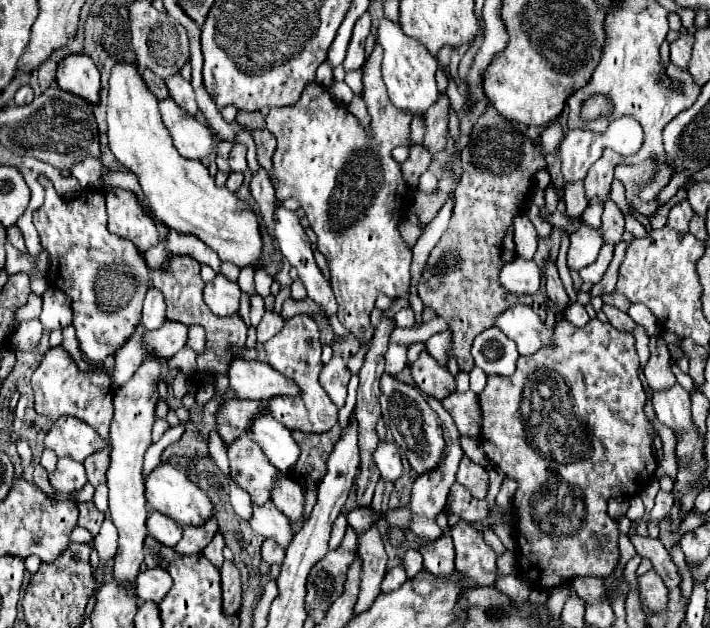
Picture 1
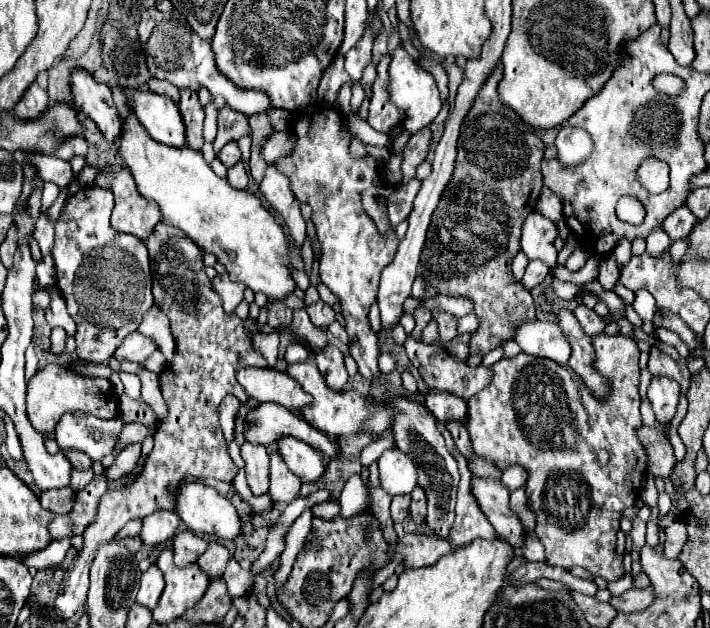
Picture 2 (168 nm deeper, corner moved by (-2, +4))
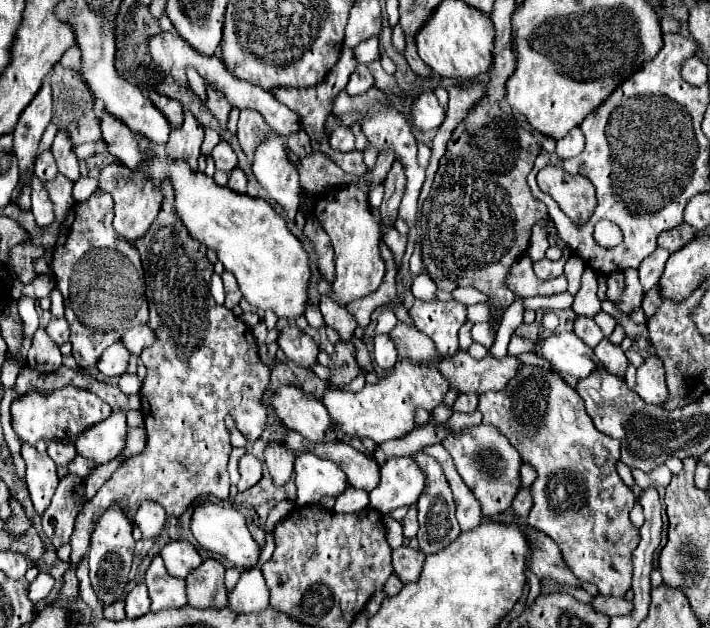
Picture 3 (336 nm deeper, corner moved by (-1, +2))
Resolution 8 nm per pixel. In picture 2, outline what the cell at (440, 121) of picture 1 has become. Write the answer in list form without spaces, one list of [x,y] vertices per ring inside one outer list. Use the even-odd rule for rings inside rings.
[[[430,127],[420,129],[418,133],[410,135],[406,149],[404,149],[404,161],[402,161],[402,173],[404,173],[404,183],[414,177],[416,167],[426,159],[426,135],[432,135]]]

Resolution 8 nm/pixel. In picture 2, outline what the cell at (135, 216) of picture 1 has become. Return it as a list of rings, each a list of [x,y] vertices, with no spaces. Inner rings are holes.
[[[118,167],[114,171],[114,181],[110,191],[114,193],[114,199],[116,199],[116,205],[112,211],[112,227],[120,233],[130,233],[146,241],[148,235],[154,231],[154,227],[162,221],[162,215],[156,203],[146,201],[138,193],[128,167]]]

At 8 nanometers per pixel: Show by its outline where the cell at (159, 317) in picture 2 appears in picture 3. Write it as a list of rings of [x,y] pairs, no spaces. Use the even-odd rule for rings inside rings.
[[[137,325],[137,327],[129,329],[127,333],[123,333],[123,337],[121,337],[119,341],[127,347],[127,351],[129,351],[131,355],[139,355],[141,349],[147,347],[147,345],[151,345],[153,339],[155,339],[155,337],[153,337],[151,329],[147,329],[147,325]]]

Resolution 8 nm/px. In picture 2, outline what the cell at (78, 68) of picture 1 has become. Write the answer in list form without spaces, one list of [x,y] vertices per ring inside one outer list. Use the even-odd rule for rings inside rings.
[[[78,67],[70,77],[76,107],[100,127],[106,139],[116,141],[120,135],[118,155],[132,171],[140,195],[160,207],[166,223],[182,229],[200,249],[214,253],[216,259],[226,267],[230,279],[242,281],[254,289],[254,293],[262,291],[266,297],[280,299],[296,287],[288,271],[290,255],[284,231],[256,195],[230,187],[226,179],[212,171],[200,151],[188,147],[170,147],[154,141],[130,107],[120,119],[110,87],[96,81],[90,71]]]

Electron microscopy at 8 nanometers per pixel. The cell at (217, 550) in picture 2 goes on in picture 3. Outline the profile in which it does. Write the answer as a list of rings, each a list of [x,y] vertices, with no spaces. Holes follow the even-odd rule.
[[[205,559],[195,573],[189,573],[187,583],[187,605],[191,607],[228,606],[225,588],[225,567],[215,559]]]

